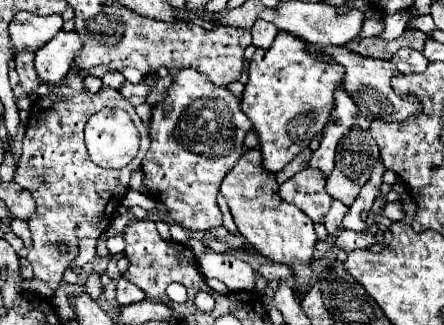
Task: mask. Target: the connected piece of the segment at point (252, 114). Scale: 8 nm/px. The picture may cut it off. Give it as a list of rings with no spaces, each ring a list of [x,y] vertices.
[[[279,33],[273,41],[273,47],[267,51],[257,49],[249,63],[249,81],[241,97],[241,109],[251,119],[253,131],[259,137],[259,149],[263,155],[263,167],[271,173],[279,173],[289,161],[293,161],[303,149],[309,147],[311,139],[325,129],[327,119],[333,111],[333,93],[343,79],[343,67],[327,63],[307,51],[307,43],[297,39],[291,33]]]

